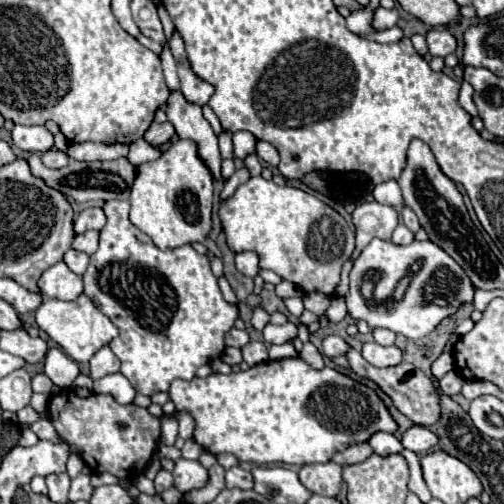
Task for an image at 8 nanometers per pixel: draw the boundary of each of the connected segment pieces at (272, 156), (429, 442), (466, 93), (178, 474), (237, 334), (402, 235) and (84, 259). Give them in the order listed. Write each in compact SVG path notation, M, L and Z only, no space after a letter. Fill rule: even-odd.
M257 142L257 156L263 158L271 166L277 166L279 164L279 152L269 142Z
M413 426L413 428L409 428L405 434L403 434L403 446L407 448L407 450L411 450L411 452L415 452L415 454L425 454L425 452L429 452L431 448L435 448L437 446L437 442L439 442L439 438L431 432L431 430L427 430L427 428L423 428L423 426Z
M466 81L461 83L461 89L459 93L459 104L466 110L472 117L478 115L477 108L473 102L473 87Z
M179 458L175 462L173 478L175 478L175 488L185 494L185 492L189 492L193 488L205 486L207 480L209 480L209 474L207 474L207 470L197 460Z
M231 328L229 334L227 334L227 338L225 338L225 342L227 342L227 346L243 348L243 346L249 342L249 334L243 332L243 330L235 330L235 328Z
M399 224L397 228L395 228L395 232L393 232L393 238L391 238L395 244L411 244L413 240L415 240L415 234L407 228L407 226L403 226L403 224Z
M69 248L67 254L65 254L65 264L67 264L77 276L81 276L81 274L85 272L87 264L89 264L89 256L87 256L85 252L79 252L79 250Z

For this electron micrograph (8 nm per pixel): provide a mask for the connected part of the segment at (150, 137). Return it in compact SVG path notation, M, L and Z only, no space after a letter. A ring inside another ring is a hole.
M153 122L149 126L149 130L145 132L143 136L151 146L161 146L165 142L169 142L173 138L173 128L171 128L171 122L163 122L163 124L157 124Z

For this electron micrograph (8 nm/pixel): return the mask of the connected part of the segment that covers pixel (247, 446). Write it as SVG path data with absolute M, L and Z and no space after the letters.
M285 358L285 360L275 360L275 362L263 362L259 366L253 366L249 370L241 370L241 372L231 372L231 374L211 374L209 378L193 378L191 382L187 380L173 380L171 382L171 400L175 402L177 410L187 410L193 414L195 422L197 422L197 428L195 428L195 434L193 434L193 440L199 442L205 450L209 450L211 454L221 454L221 452L229 452L233 454L239 462L253 462L253 464L271 464L271 462L281 462L281 464L315 464L315 462L329 462L331 456L335 452L341 452L345 450L347 446L353 446L353 444L359 444L359 442L367 442L375 432L389 432L389 434L395 434L397 432L397 422L391 418L387 406L383 404L383 400L377 396L375 390L371 390L369 386L361 384L361 382L355 382L353 378L333 370L333 368L323 368L323 370L315 370L313 366L309 366L305 360L301 358Z

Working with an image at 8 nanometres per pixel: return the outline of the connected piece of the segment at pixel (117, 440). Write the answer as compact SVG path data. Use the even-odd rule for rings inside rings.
M65 390L51 398L49 416L57 434L77 448L83 462L95 474L109 472L127 480L141 476L161 438L161 418L151 416L147 408L135 404L121 406L113 396L105 394L79 398L73 390Z

